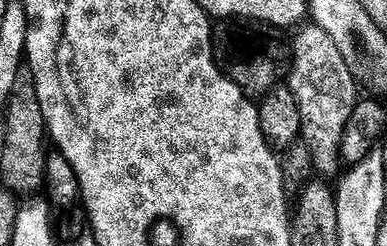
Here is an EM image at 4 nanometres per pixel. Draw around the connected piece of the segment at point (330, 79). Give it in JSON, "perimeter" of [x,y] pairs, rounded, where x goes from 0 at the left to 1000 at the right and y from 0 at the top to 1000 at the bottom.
{"perimeter":[[[796,93],[765,142],[765,171],[755,183],[755,301],[739,346],[775,455],[780,589],[796,602],[809,679],[829,703],[819,707],[858,728],[848,720],[871,699],[868,720],[881,699],[886,549],[925,415],[925,333],[873,191],[863,191],[863,159],[853,159],[832,110]]]}

